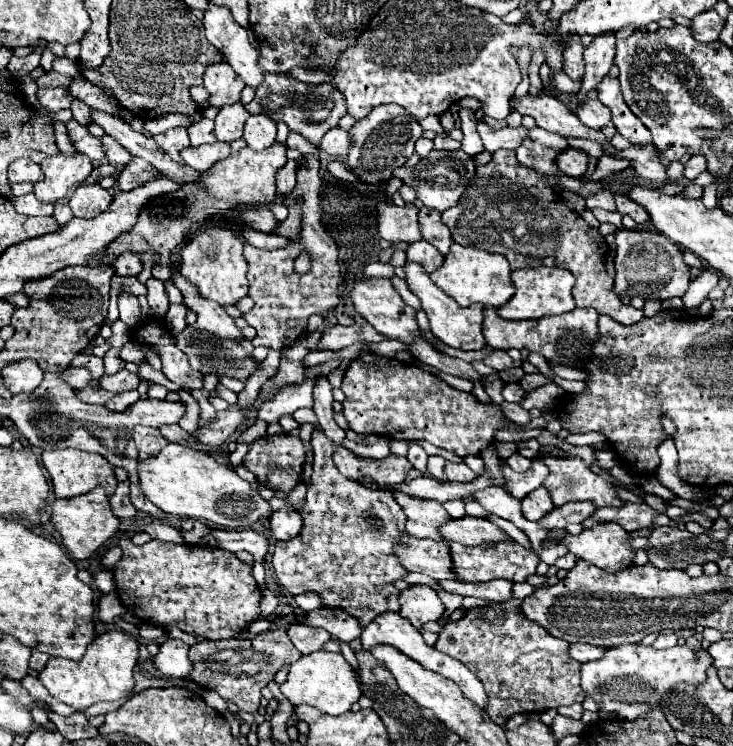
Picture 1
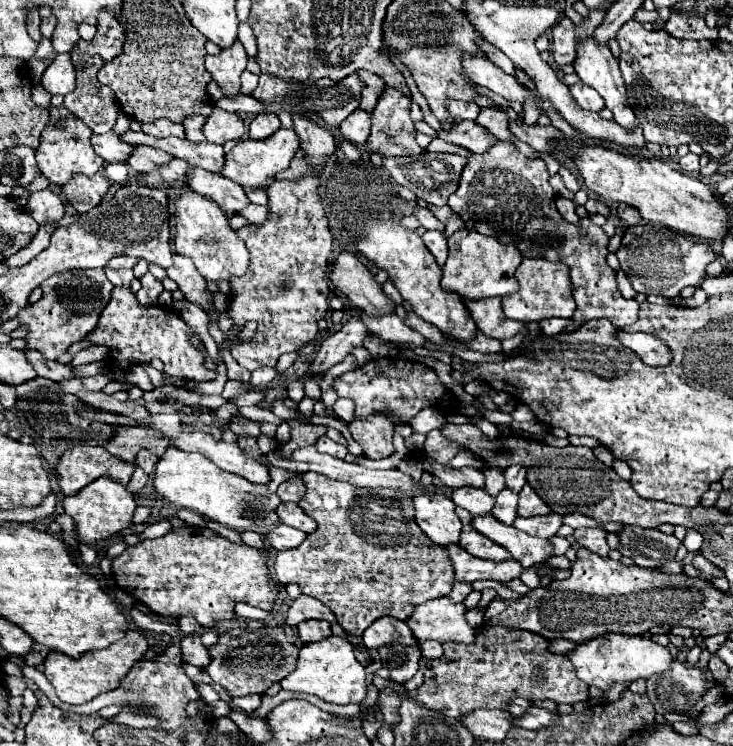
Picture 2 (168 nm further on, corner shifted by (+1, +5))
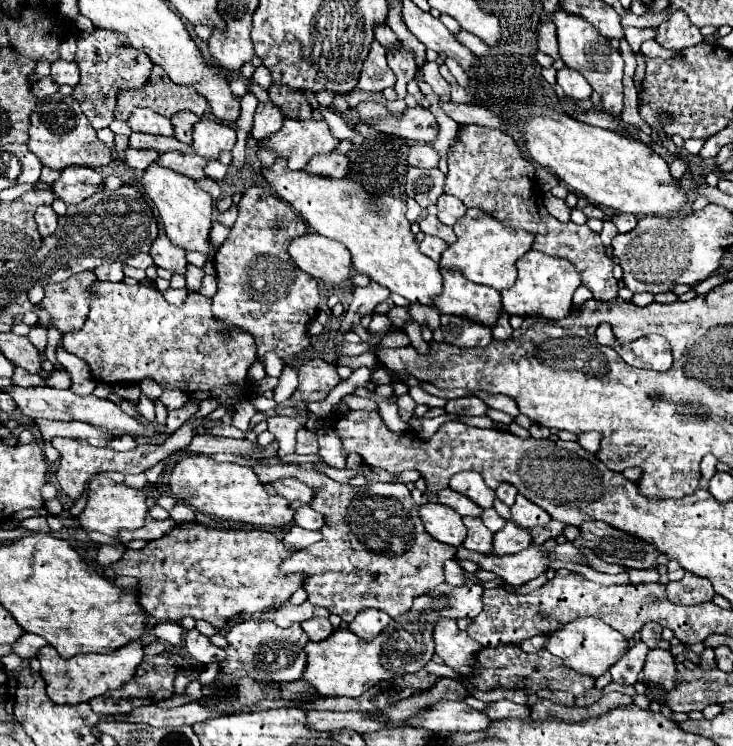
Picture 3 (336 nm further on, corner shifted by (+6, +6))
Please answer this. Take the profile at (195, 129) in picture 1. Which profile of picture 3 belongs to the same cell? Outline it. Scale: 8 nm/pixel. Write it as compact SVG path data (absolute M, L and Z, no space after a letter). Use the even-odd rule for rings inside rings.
M180 112L180 114L174 114L170 118L172 126L174 126L174 138L184 142L184 144L190 144L192 142L192 126L198 122L200 118L192 112Z

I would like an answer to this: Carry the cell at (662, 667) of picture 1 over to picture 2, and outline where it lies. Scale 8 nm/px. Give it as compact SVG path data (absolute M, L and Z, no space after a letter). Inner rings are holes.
M611 633L599 639L581 643L567 657L575 665L577 677L587 685L599 687L603 693L607 693L615 683L633 683L637 679L649 679L651 675L669 671L669 667L673 665L673 655L667 647L647 637L629 637L621 633Z

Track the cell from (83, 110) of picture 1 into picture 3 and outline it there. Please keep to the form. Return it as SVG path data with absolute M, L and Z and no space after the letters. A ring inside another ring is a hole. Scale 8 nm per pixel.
M96 28L88 38L78 40L78 50L74 62L80 66L80 82L74 88L72 96L78 100L82 112L90 120L92 128L100 130L106 128L114 116L112 110L116 106L118 94L122 90L142 88L148 84L148 76L152 72L152 60L142 50L136 50L132 46L124 46L118 36L110 30Z

